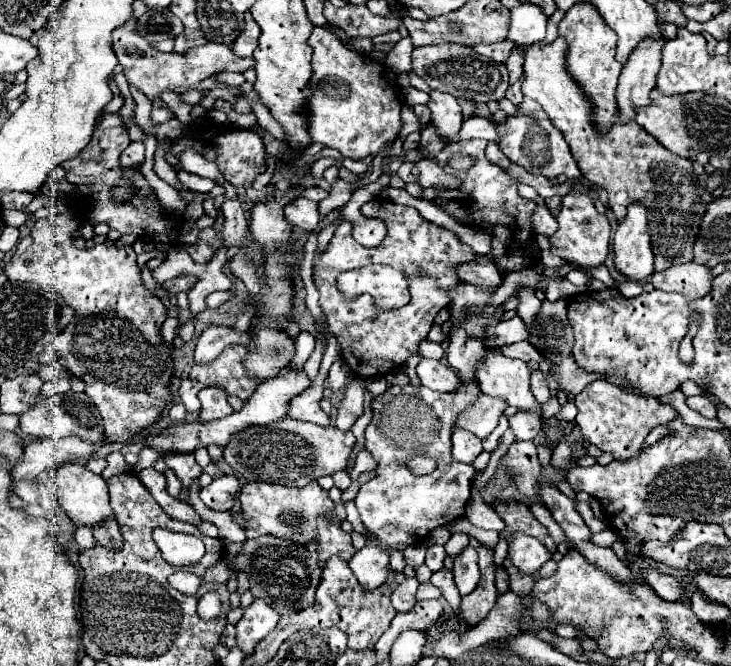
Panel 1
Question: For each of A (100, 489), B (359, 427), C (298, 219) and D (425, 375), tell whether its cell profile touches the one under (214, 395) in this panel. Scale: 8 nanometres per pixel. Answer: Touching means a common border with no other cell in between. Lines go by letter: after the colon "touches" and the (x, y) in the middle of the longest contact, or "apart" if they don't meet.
A: apart
B: apart
C: apart
D: apart

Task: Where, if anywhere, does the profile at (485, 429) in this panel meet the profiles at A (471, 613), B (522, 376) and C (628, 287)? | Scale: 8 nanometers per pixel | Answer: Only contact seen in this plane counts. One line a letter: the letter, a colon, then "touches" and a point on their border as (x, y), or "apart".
A: apart
B: touches (495, 398)
C: apart

